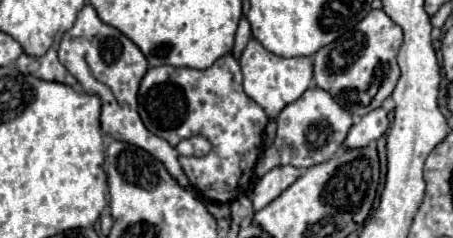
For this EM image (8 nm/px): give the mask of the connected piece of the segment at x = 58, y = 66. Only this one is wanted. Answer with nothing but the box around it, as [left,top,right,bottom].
[16,48,77,86]

